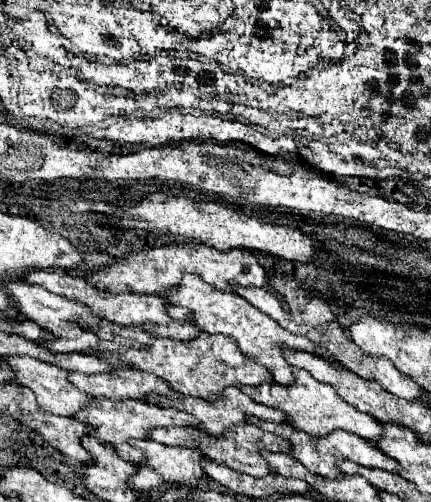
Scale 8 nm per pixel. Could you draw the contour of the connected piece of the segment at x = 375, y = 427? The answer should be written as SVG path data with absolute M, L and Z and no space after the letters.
M295 367L293 373L295 373L295 383L291 387L281 387L277 383L273 383L273 385L263 383L259 387L239 387L239 389L245 395L249 395L251 399L255 399L257 403L281 409L289 417L289 425L293 425L299 431L309 431L313 435L329 435L329 431L343 429L343 431L355 433L355 435L367 439L367 441L373 441L373 443L379 443L379 439L383 439L383 423L379 423L375 417L349 407L333 391L333 387L319 383L307 371Z

